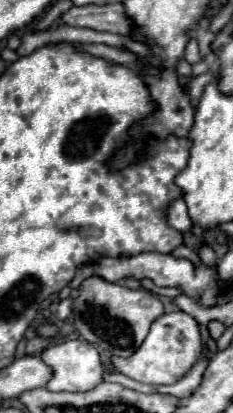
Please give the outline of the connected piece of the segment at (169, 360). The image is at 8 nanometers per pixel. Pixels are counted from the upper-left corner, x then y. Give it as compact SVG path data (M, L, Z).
M176 311L176 313L164 313L152 323L148 337L144 339L142 347L132 353L132 357L112 355L110 363L116 371L140 383L170 385L170 383L176 383L196 363L200 351L202 351L200 349L200 327L196 319L184 311Z

